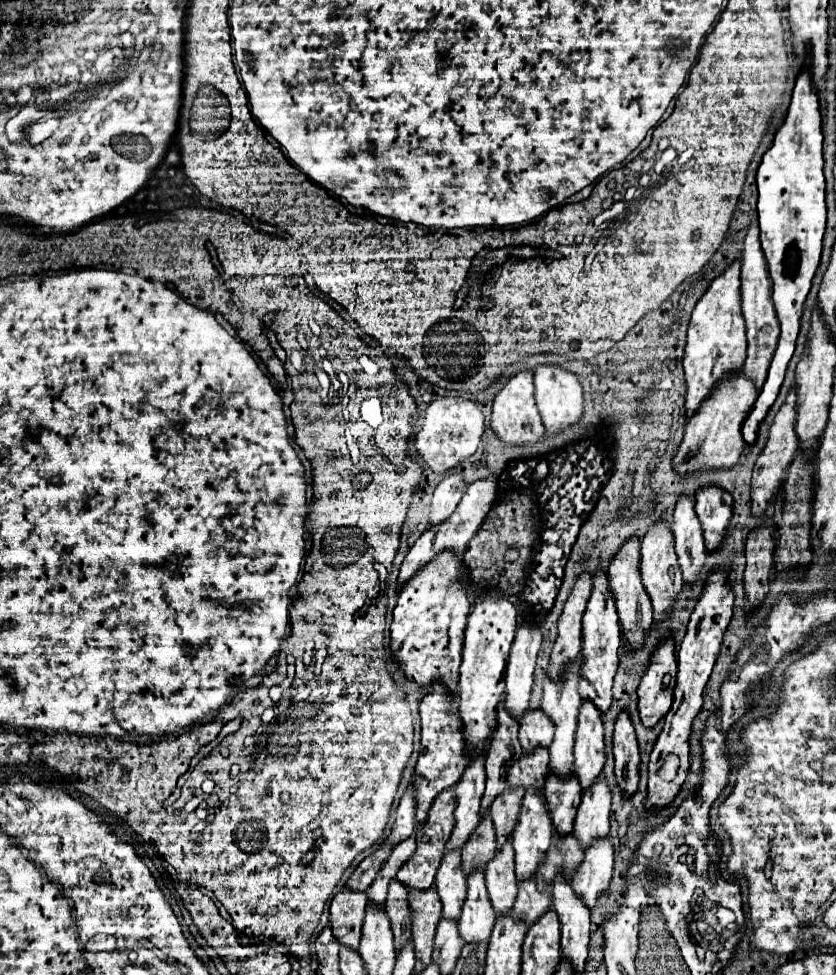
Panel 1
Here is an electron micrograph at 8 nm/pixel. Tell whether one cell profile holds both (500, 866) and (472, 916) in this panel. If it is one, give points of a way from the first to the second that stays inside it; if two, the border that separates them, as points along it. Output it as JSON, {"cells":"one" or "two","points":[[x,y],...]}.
{"cells":"two","points":[[484,872],[485,883],[489,894],[490,906],[493,906],[496,918]]}

